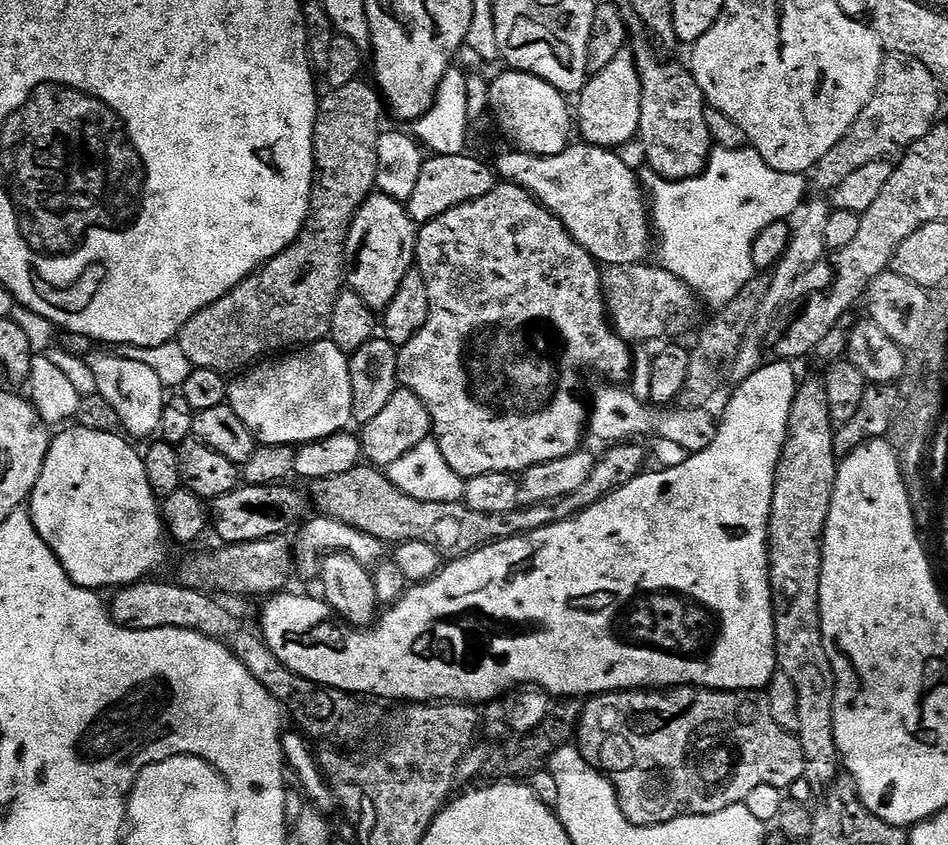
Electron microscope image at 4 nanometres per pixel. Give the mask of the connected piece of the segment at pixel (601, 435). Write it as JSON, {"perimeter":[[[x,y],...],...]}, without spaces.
{"perimeter":[[[604,386],[608,388],[600,388],[596,392],[596,397],[593,398],[592,404],[590,400],[590,432],[597,436],[600,440],[612,440],[608,442],[628,442],[631,441],[633,438],[640,438],[636,436],[661,436],[662,439],[665,440],[668,444],[673,444],[676,448],[681,448],[684,451],[684,454],[691,454],[693,452],[701,452],[702,450],[706,450],[706,446],[710,446],[710,442],[714,442],[714,438],[716,437],[716,430],[718,427],[718,420],[717,417],[714,415],[711,416],[710,413],[707,411],[709,410],[707,407],[701,406],[698,408],[685,408],[683,406],[677,407],[677,412],[668,412],[672,410],[665,410],[663,407],[660,406],[653,406],[651,403],[644,403],[639,401],[638,398],[634,396],[631,390],[624,386]]]}

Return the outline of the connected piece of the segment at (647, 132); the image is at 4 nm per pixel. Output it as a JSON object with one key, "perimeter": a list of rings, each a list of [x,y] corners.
{"perimeter":[[[646,41],[631,45],[642,82],[642,114],[638,144],[644,147],[647,167],[663,180],[693,180],[704,171],[713,143],[706,126],[706,101],[691,71],[680,64],[663,64]]]}

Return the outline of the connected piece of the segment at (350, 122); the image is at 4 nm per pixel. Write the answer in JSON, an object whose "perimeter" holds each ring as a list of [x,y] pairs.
{"perimeter":[[[358,79],[341,88],[333,88],[327,93],[329,96],[325,100],[323,97],[319,101],[314,134],[316,178],[312,186],[312,210],[308,213],[308,221],[302,226],[298,238],[286,250],[282,250],[282,254],[261,264],[234,290],[194,314],[194,318],[190,318],[186,326],[182,326],[178,343],[182,346],[182,354],[186,354],[193,368],[236,374],[257,358],[280,354],[297,346],[315,344],[317,340],[328,336],[334,302],[340,297],[346,284],[344,247],[348,244],[352,219],[356,216],[356,211],[364,205],[364,201],[373,195],[378,174],[382,97],[371,83],[364,83],[363,79]]]}

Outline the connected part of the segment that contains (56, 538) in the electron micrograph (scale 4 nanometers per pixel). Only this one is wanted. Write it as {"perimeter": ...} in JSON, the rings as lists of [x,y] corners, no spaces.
{"perimeter":[[[68,426],[51,437],[46,454],[46,462],[42,466],[42,474],[38,482],[32,487],[30,497],[30,511],[32,521],[38,530],[38,534],[50,546],[50,550],[60,559],[60,565],[64,568],[64,573],[68,579],[78,588],[109,588],[115,590],[123,588],[126,584],[138,584],[141,580],[151,577],[155,568],[160,568],[164,564],[164,540],[166,541],[166,525],[162,519],[162,508],[158,503],[158,497],[150,490],[150,482],[146,482],[146,466],[143,455],[139,451],[135,452],[129,441],[123,435],[113,432],[99,432],[98,430],[86,429],[79,426]]]}

